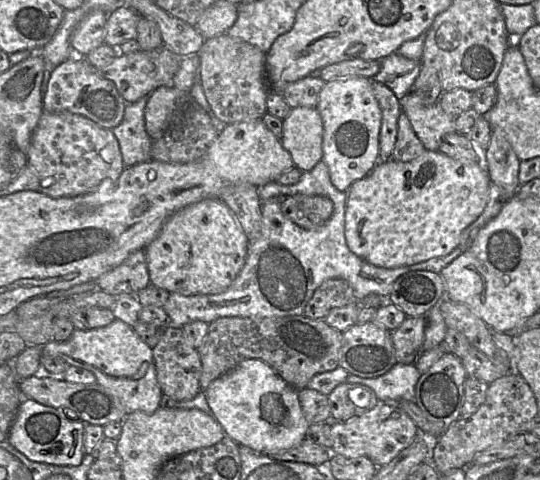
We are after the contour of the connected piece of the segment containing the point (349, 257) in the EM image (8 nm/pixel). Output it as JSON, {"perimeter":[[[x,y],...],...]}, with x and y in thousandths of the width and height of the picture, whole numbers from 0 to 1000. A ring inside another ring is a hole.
{"perimeter":[[[594,333],[576,354],[563,356],[556,375],[541,385],[526,385],[509,377],[476,390],[480,413],[485,419],[485,471],[476,496],[459,502],[459,525],[454,550],[430,592],[404,613],[335,615],[315,608],[313,621],[304,633],[304,646],[313,658],[319,679],[337,681],[356,669],[372,667],[383,673],[409,660],[461,660],[461,663],[504,663],[539,656],[563,656],[563,644],[576,623],[581,606],[602,585],[615,579],[641,583],[654,600],[656,615],[670,625],[685,613],[698,613],[719,623],[731,585],[759,565],[796,565],[815,569],[843,538],[854,531],[861,519],[844,515],[822,535],[802,538],[774,550],[717,560],[693,554],[656,529],[644,515],[639,496],[639,438],[643,402],[626,396],[613,379],[606,342]],[[546,404],[606,408],[617,421],[617,446],[596,471],[567,479],[557,475],[522,446],[520,423],[530,408]]]}

